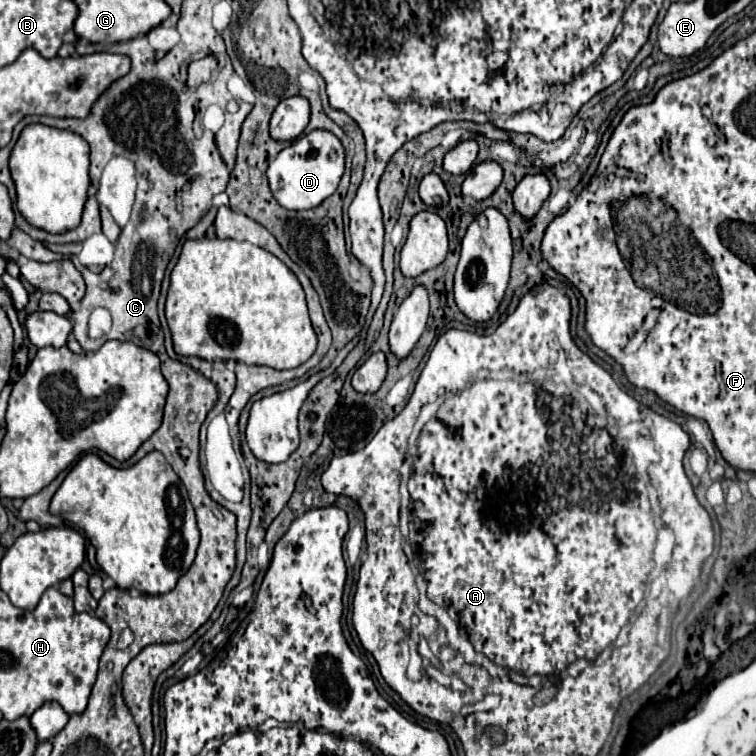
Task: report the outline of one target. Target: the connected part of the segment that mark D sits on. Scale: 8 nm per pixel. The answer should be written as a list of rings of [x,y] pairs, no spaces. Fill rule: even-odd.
[[[315,129],[313,133],[307,133],[297,141],[293,141],[269,163],[267,179],[273,197],[279,201],[281,207],[301,211],[301,209],[313,209],[323,199],[333,195],[333,191],[341,181],[343,169],[345,169],[345,151],[341,141],[325,129]],[[331,149],[337,151],[335,159],[329,159]]]

